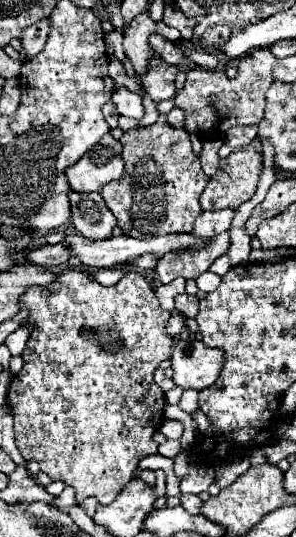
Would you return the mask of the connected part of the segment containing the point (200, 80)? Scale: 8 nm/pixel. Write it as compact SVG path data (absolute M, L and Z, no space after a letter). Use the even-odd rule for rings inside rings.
M256 49L238 63L238 75L228 79L224 71L190 69L184 89L174 97L176 105L186 113L184 129L200 137L222 139L234 125L256 125L264 117L266 91L272 85L272 69L278 59L268 49Z

